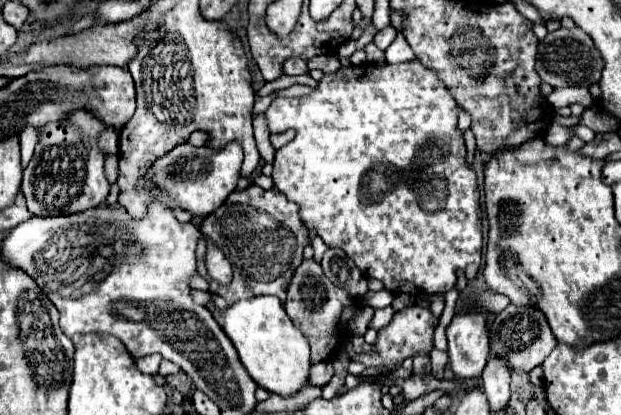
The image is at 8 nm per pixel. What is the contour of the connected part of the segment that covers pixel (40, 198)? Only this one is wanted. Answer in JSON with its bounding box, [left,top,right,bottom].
[23,110,109,216]

